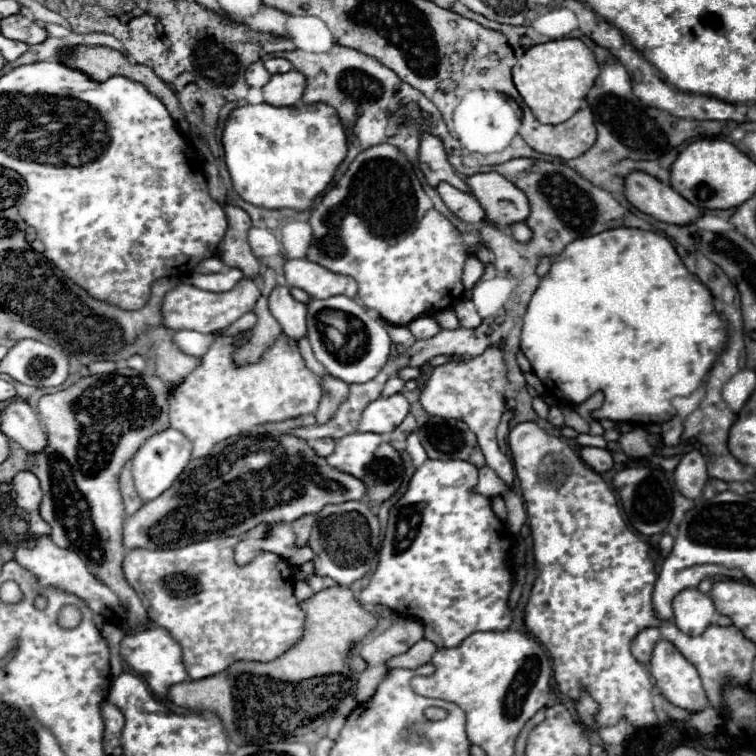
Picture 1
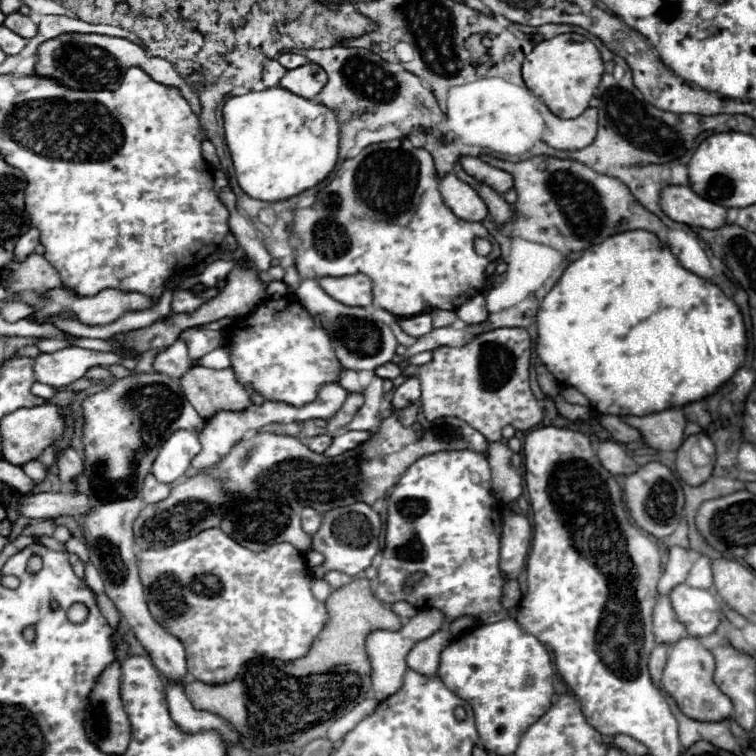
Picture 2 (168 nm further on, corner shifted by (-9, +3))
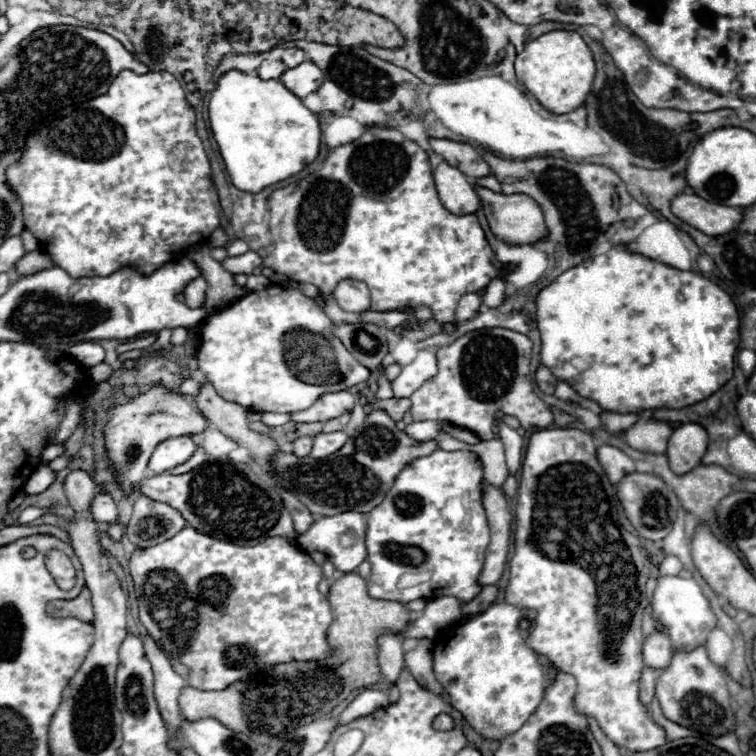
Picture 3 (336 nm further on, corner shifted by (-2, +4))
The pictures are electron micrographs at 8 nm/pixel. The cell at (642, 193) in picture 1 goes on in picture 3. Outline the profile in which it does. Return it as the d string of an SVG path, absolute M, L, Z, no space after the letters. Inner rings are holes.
M677 194L671 200L671 212L689 226L705 232L707 236L721 236L737 228L741 222L741 208L731 208L707 202L697 194Z

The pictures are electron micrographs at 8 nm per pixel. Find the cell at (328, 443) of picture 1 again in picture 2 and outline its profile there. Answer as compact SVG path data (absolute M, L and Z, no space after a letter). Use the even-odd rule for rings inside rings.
M318 435L318 437L314 437L314 439L310 441L310 445L308 445L308 447L310 447L314 453L324 453L324 451L328 449L330 441L332 441L332 437L330 437L330 435Z

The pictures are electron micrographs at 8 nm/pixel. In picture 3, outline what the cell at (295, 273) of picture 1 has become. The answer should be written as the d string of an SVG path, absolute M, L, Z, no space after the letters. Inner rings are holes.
M341 280L333 290L333 298L345 312L369 310L369 288L361 280Z

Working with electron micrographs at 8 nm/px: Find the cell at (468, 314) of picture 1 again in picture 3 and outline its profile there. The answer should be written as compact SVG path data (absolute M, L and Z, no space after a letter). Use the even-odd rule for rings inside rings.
M465 294L465 296L459 300L459 304L457 304L455 322L461 324L461 322L465 322L465 320L471 320L471 318L477 314L479 306L481 306L481 296L479 296L479 294Z

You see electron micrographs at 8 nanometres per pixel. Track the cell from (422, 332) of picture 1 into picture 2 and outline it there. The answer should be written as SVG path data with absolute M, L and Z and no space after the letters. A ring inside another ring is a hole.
M420 313L414 317L400 317L398 325L404 333L408 333L412 337L422 337L428 331L432 331L432 319L428 313Z

